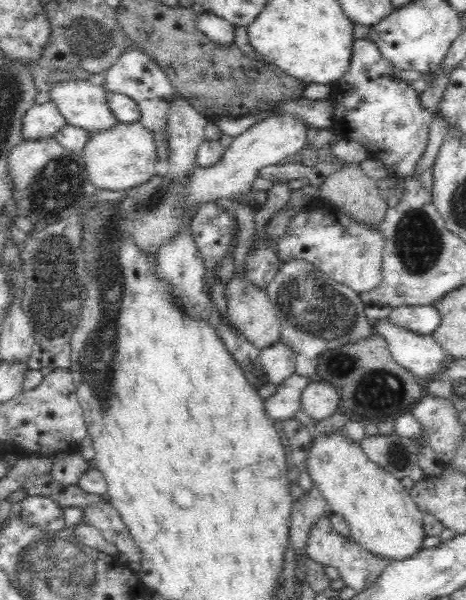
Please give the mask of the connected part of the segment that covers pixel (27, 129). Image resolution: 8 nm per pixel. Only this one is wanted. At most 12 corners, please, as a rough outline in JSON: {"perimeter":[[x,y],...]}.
{"perimeter":[[40,100],[25,114],[22,141],[52,137],[67,123]]}

